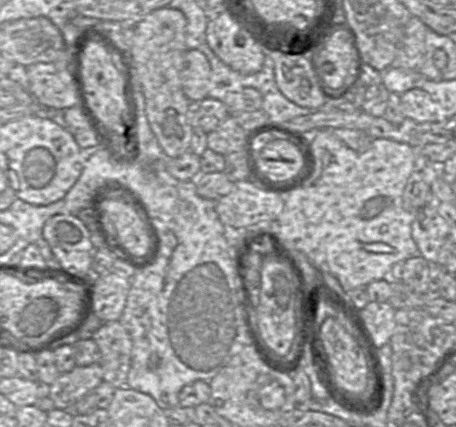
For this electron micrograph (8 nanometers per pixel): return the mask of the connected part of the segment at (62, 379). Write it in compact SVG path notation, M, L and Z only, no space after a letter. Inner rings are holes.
M99 363L76 366L71 371L60 374L47 388L47 394L56 409L64 410L73 408L82 397L93 392L102 382L103 371Z

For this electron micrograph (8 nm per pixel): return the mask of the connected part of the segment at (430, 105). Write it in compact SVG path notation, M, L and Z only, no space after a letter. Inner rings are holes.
M414 88L401 94L401 110L406 118L417 122L436 122L438 102L425 90Z

